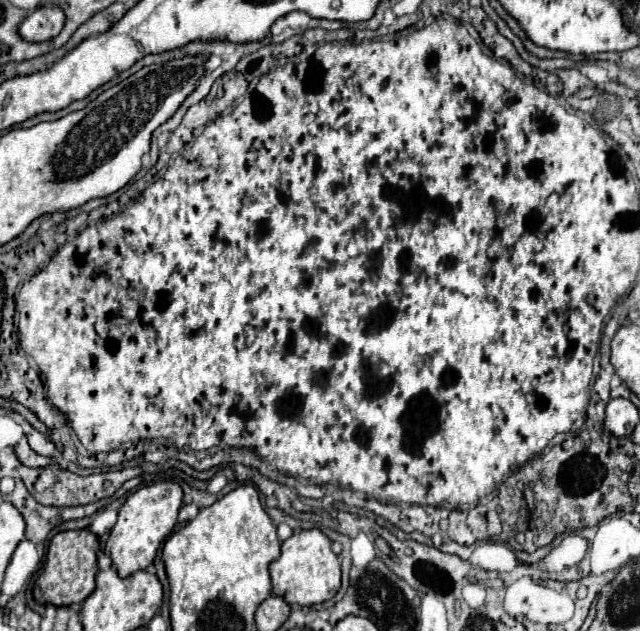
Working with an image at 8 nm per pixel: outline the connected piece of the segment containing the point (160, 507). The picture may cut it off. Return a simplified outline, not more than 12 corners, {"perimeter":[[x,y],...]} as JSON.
{"perimeter":[[175,481],[125,499],[105,553],[121,577],[147,569],[177,523]]}

